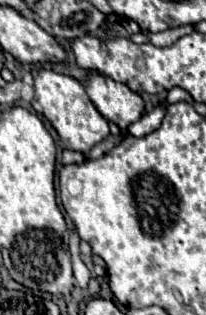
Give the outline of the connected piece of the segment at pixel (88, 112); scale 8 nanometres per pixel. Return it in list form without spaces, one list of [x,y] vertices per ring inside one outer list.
[[[42,68],[38,72],[38,76],[34,78],[34,90],[36,90],[36,94],[30,102],[32,108],[54,126],[64,148],[86,154],[94,144],[102,142],[110,134],[108,120],[88,100],[82,82],[78,82],[76,78],[66,76],[66,74],[58,74],[50,68]]]

